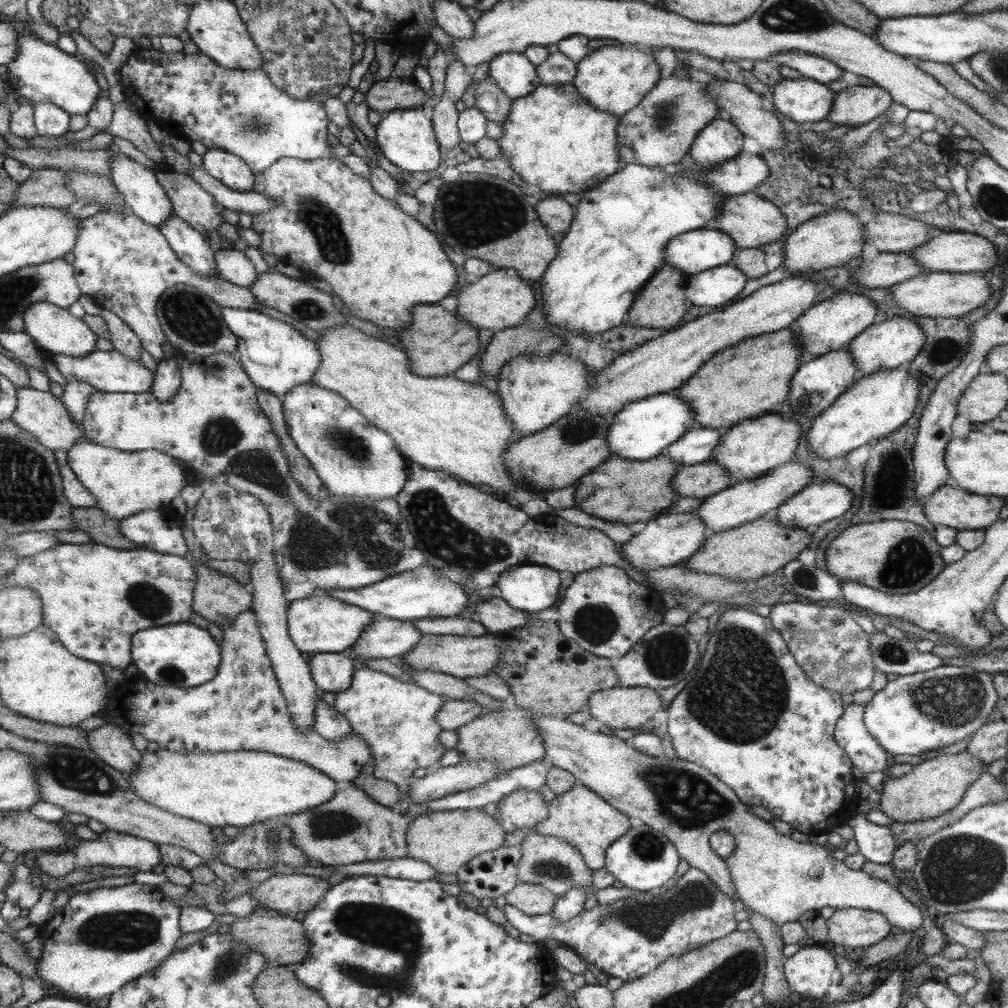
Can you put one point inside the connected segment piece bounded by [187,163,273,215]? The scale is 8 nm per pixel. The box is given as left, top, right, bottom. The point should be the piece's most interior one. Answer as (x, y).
(250, 202)

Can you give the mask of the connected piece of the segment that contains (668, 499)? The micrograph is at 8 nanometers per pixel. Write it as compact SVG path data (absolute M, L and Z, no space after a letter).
M660 455L648 461L622 460L610 456L599 467L582 476L574 484L573 507L604 522L641 526L665 512L677 498L670 480L678 466L670 458Z

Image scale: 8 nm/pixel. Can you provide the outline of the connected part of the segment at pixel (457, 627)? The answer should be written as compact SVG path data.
M455 615L447 618L423 618L411 620L423 635L451 635L451 636L483 636L486 628L471 617Z

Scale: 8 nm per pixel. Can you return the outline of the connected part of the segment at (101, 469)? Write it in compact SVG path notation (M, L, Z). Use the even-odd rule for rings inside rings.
M85 435L77 441L75 447L66 453L67 465L75 471L85 488L97 497L97 507L101 511L105 511L108 518L123 520L135 515L135 512L155 510L155 508L169 505L170 500L179 496L179 492L187 484L186 469L174 457L168 456L166 453L151 449L139 452L122 452L115 448L94 444Z

